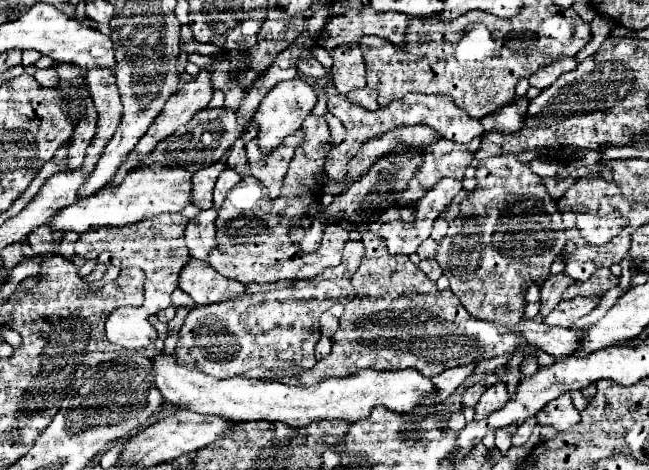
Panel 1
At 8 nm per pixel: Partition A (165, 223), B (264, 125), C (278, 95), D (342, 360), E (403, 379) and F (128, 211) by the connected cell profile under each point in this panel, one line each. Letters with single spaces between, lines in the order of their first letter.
A
B C
D
E
F

